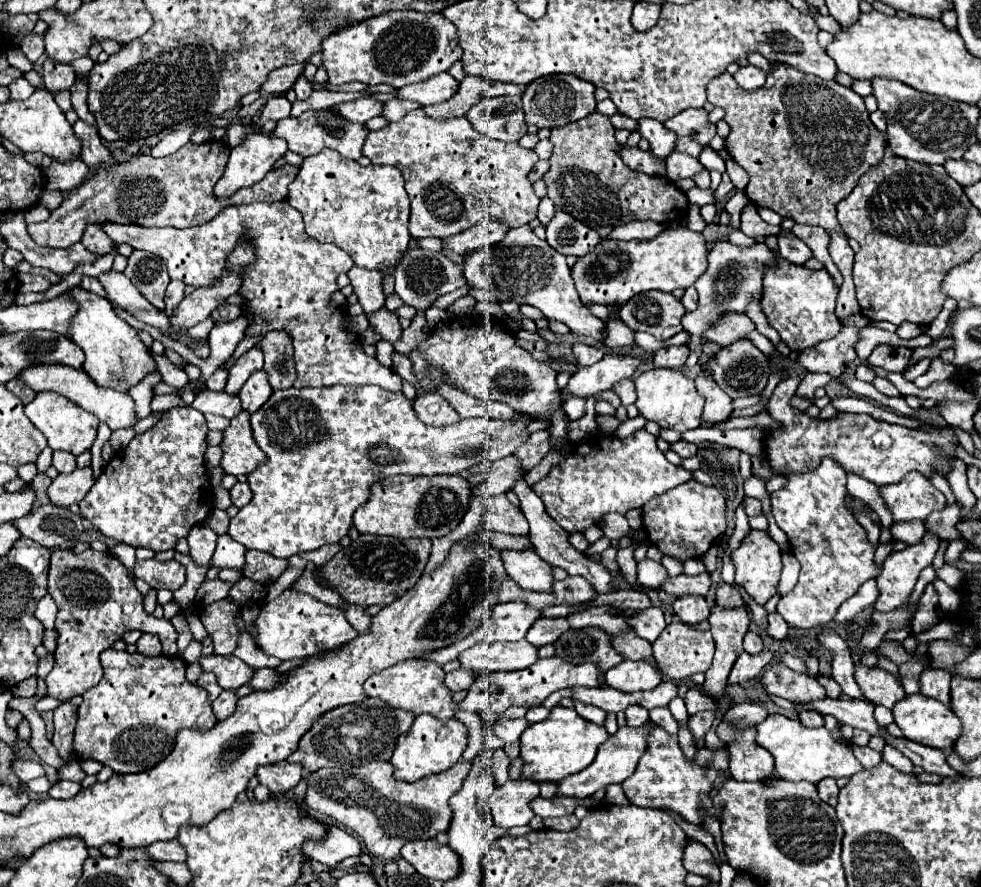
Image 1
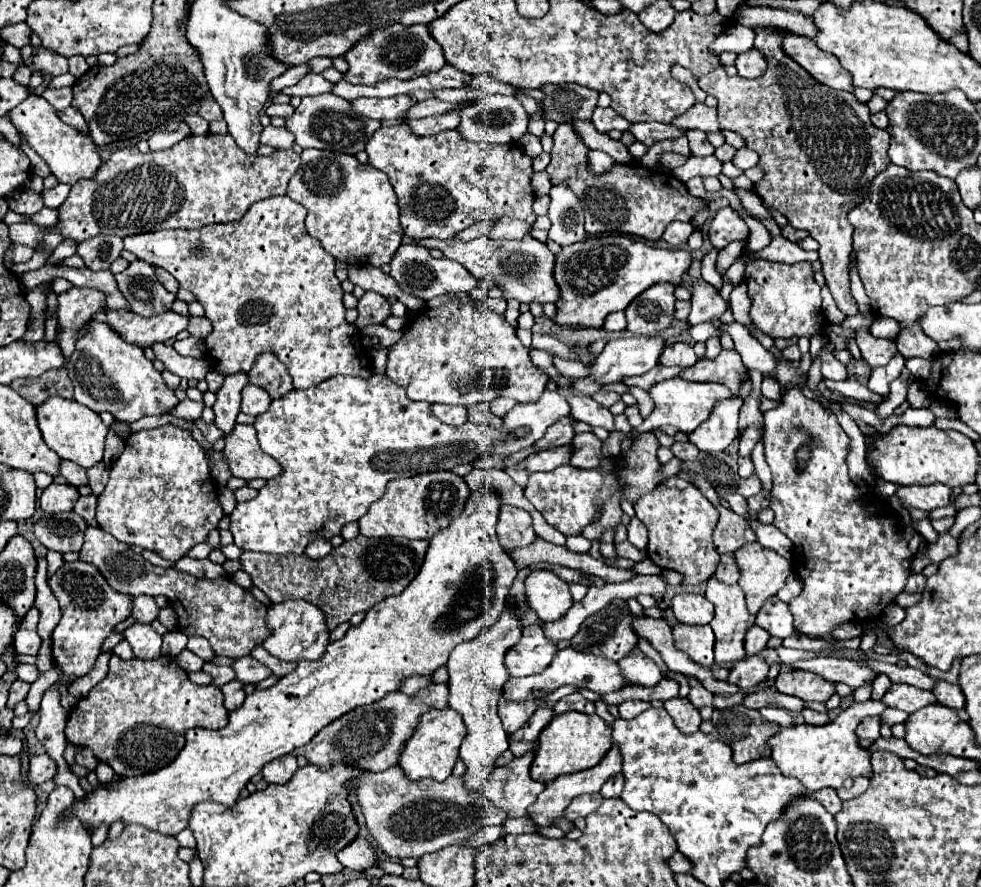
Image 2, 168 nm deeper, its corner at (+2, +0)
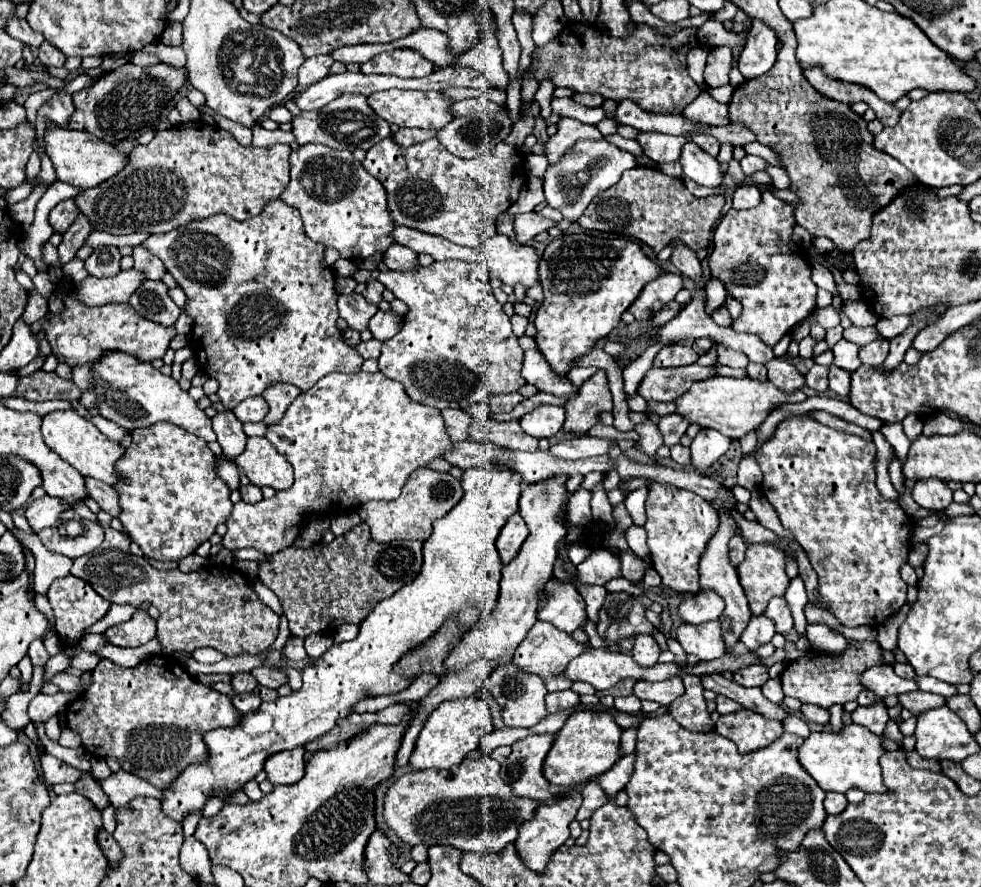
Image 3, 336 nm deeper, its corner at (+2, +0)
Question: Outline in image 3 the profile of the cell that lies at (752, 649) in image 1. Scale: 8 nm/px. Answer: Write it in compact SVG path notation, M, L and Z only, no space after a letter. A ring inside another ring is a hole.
M752 616L750 624L746 626L746 630L740 636L740 642L748 650L758 650L762 644L768 644L774 634L776 634L774 622L770 622L766 616Z

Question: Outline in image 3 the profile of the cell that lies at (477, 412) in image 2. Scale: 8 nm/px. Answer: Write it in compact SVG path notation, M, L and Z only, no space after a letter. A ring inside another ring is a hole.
M472 416L470 438L478 442L492 442L492 444L512 448L512 450L536 452L538 448L538 440L522 432L516 420L498 422L498 420L478 420L476 416Z

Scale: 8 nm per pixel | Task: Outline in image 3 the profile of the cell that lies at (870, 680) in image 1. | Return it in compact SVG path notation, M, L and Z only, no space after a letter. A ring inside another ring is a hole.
M914 690L914 692L898 694L898 702L902 704L902 708L906 708L914 716L918 716L926 710L942 706L946 700L944 700L944 696L938 696L938 694L928 694L928 692L922 692L922 690Z

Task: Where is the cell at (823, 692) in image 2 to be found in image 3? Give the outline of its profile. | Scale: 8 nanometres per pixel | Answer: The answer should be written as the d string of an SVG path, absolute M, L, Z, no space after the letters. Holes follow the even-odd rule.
M850 642L850 648L842 654L826 654L814 660L802 658L784 668L780 680L786 696L798 698L802 704L816 704L820 708L830 708L832 704L846 704L856 700L858 692L862 692L862 684L858 674L870 666L882 664L882 650L878 642Z

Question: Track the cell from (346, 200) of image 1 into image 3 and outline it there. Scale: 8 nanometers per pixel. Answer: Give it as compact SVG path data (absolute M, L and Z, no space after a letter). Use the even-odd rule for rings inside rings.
M304 144L298 150L290 154L290 184L280 196L286 204L300 210L304 230L308 238L324 244L326 248L334 248L340 252L342 258L356 260L356 258L370 258L374 254L384 254L390 244L394 244L394 238L390 232L394 230L394 220L386 210L386 190L384 186L370 176L362 164L352 156L352 152L334 152L332 148L324 144Z

